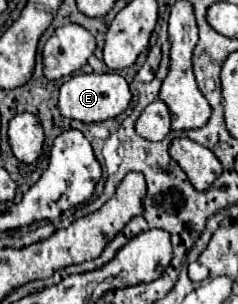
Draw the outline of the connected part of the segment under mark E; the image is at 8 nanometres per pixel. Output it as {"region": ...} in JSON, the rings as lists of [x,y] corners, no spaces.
{"region":[[[81,73],[73,75],[59,89],[59,111],[63,117],[79,119],[85,123],[113,119],[127,109],[131,101],[131,91],[127,81],[117,73]]]}

